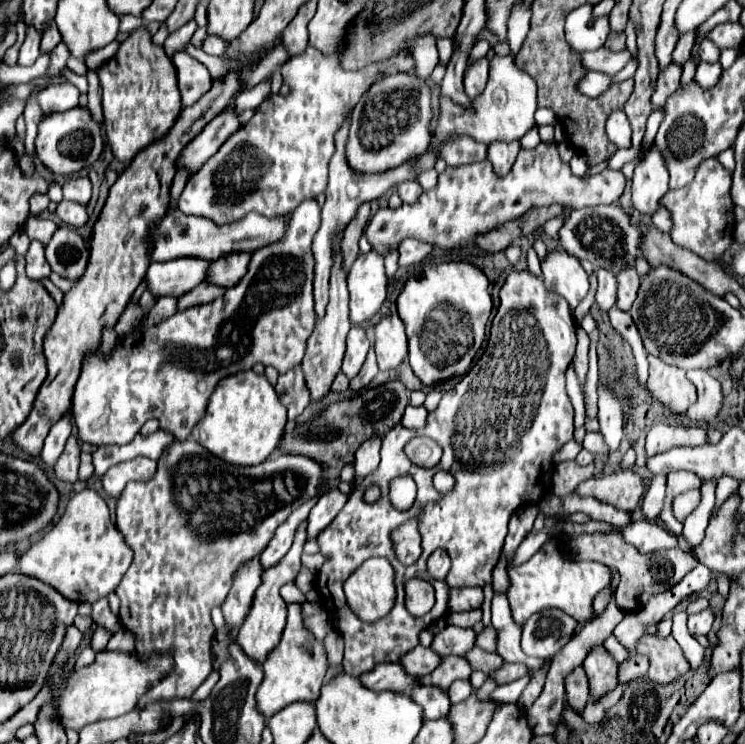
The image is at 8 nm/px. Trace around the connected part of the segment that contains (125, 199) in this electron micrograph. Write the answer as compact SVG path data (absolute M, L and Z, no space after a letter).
M240 71L228 73L222 81L212 81L212 89L198 103L182 109L170 133L140 151L112 185L106 205L94 225L88 267L80 281L64 295L64 303L58 309L56 321L46 335L44 355L48 361L48 377L38 391L28 419L12 433L14 443L26 453L38 455L42 449L42 439L46 439L46 431L50 431L50 427L66 411L70 411L70 393L74 393L74 383L78 381L78 371L82 371L82 359L86 357L86 351L102 343L102 331L116 325L134 289L142 283L142 277L150 265L146 231L166 213L170 185L174 179L174 163L180 151L228 105L238 89Z

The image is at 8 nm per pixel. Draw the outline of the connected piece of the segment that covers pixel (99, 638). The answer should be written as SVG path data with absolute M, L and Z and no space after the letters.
M98 627L96 631L94 631L94 635L92 635L92 649L94 651L100 651L100 649L106 649L106 645L108 645L108 641L110 641L110 631L102 631L102 627Z

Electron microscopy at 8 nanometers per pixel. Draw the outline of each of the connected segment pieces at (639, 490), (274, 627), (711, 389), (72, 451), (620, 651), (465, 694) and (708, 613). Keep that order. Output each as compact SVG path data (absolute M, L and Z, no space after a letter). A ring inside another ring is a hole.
M632 470L620 473L596 474L592 479L576 487L580 497L596 497L602 503L610 503L622 511L634 511L642 499L644 487L640 477Z
M302 523L302 527L298 527L296 531L296 537L294 537L294 545L292 549L288 551L288 555L282 557L282 561L274 567L270 567L270 571L264 571L262 575L262 585L256 589L256 595L254 595L254 603L250 607L250 615L246 615L242 627L238 629L238 637L236 641L242 643L242 649L246 651L248 657L254 657L258 659L260 663L266 659L266 655L278 645L278 639L284 631L284 625L286 625L286 601L280 597L280 587L284 583L290 583L296 579L296 575L300 573L300 555L302 555L302 547L306 543L308 535L306 535L306 523Z
M688 371L686 376L698 389L698 399L694 405L688 407L686 417L692 421L712 423L722 411L724 401L722 385L708 371ZM694 373L706 373L706 375L694 375Z
M76 433L68 439L64 453L58 457L56 463L56 477L74 483L78 479L78 465L80 465L80 445L78 445L78 437Z
M611 635L606 641L604 641L604 646L619 664L628 658L627 651L623 645L618 642L614 635Z
M460 679L460 681L454 681L454 683L450 685L448 695L450 695L450 701L452 701L452 703L460 703L460 701L468 699L468 697L472 695L472 691L474 691L474 687L470 685L470 681Z
M710 607L688 617L688 629L690 629L692 635L694 635L694 633L708 635L710 629L712 629L712 623L714 623L714 611L712 611Z

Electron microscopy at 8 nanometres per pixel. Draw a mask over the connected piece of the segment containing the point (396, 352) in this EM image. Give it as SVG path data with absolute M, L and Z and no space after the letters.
M398 315L384 317L376 323L374 347L380 371L396 369L406 359L406 331Z

